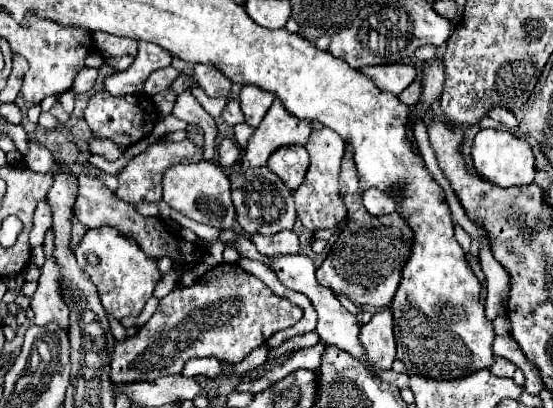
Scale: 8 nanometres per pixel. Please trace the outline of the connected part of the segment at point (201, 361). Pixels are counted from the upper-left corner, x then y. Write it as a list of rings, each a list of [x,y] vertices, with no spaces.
[[[214,356],[193,358],[189,360],[183,370],[179,372],[179,376],[195,376],[195,374],[209,374],[211,378],[217,376],[221,370],[221,362]]]

